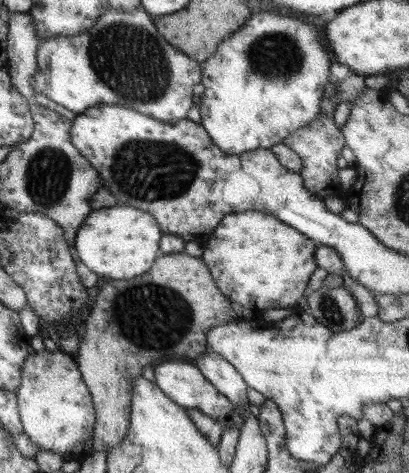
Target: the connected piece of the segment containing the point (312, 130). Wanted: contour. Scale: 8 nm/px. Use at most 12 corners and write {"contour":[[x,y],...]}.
{"contour":[[337,83],[324,88],[320,114],[283,141],[303,161],[304,187],[338,195],[346,146],[334,121]]}

